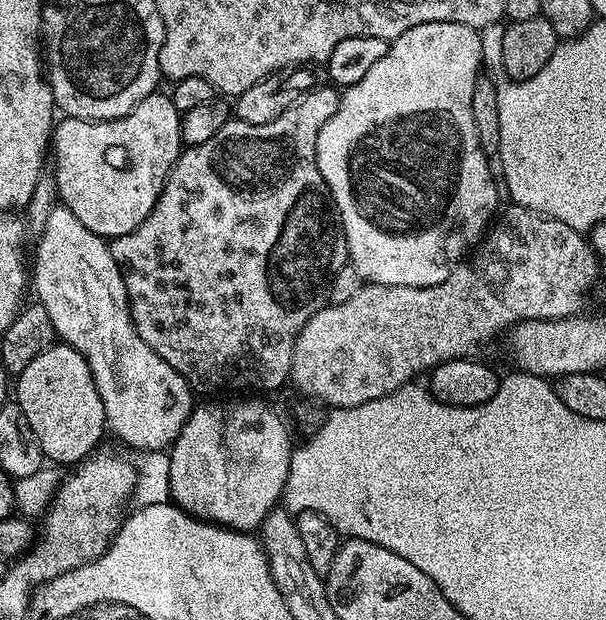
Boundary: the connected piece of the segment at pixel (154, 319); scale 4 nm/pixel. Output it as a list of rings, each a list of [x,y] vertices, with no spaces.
[[[318,86],[309,94],[302,97],[287,113],[275,117],[275,121],[267,121],[267,125],[247,125],[237,118],[230,118],[228,123],[211,137],[211,141],[203,141],[203,145],[185,147],[177,163],[169,174],[169,180],[161,191],[155,209],[131,233],[119,236],[109,243],[111,257],[121,270],[121,276],[129,298],[129,315],[133,318],[139,337],[171,369],[175,369],[193,388],[194,392],[201,391],[245,391],[241,393],[257,393],[253,391],[277,391],[284,383],[288,384],[293,370],[293,354],[299,333],[315,313],[319,313],[329,303],[329,287],[333,283],[333,275],[346,266],[349,258],[345,231],[341,228],[341,216],[337,214],[337,206],[329,192],[329,187],[323,181],[323,173],[317,168],[317,142],[319,129],[327,125],[327,121],[339,109],[341,100],[338,88]]]

